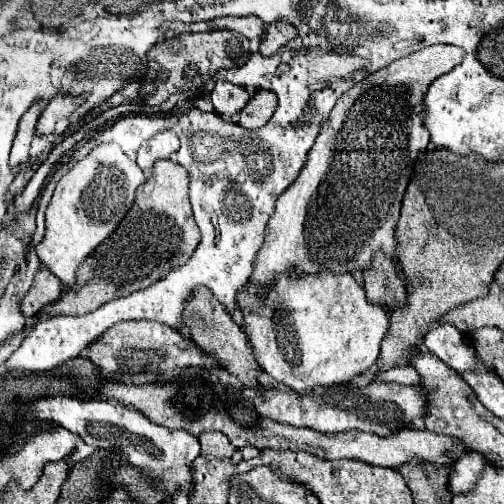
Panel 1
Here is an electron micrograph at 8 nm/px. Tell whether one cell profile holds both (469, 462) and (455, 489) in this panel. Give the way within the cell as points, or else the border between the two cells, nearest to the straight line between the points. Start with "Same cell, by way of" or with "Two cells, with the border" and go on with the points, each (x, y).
Same cell, by way of (466, 476)

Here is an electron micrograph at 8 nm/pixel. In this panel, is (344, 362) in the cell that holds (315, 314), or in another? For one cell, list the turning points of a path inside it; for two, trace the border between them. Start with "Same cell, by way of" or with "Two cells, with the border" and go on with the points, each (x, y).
Same cell, by way of (329, 339)

